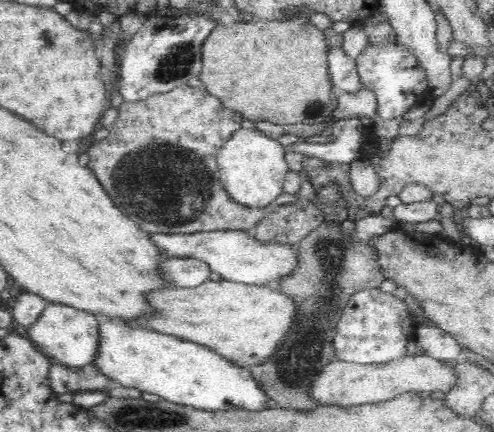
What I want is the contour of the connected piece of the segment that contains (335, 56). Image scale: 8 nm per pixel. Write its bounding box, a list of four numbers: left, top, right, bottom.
[329,47,363,94]

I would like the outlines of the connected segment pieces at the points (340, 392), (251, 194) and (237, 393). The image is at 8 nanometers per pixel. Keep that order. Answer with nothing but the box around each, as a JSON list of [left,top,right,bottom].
[[308,352,456,408],[217,128,290,209],[92,318,279,411]]

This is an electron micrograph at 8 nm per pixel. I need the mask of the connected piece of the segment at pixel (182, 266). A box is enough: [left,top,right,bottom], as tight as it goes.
[162,258,210,287]

